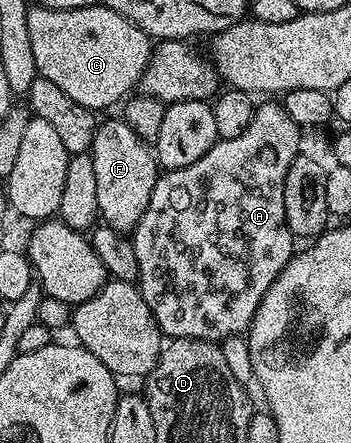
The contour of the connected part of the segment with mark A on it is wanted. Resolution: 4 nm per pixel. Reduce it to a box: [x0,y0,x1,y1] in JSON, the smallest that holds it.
[131,101,302,341]

